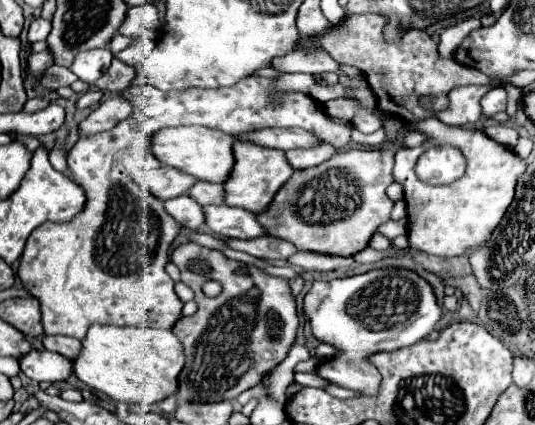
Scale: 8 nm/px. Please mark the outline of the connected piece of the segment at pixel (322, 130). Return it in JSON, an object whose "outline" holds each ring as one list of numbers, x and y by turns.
{"outline":[[247,77,233,87,219,87,219,89,189,89,189,91,171,91,163,93,155,87,131,87,121,93,127,97,131,105,135,105,135,113,113,129,103,131,93,137,79,139,67,155,67,165,71,171,71,179,85,189,87,203,85,209,71,221,63,225,45,223,35,229,27,241,27,247,21,255,19,265,19,279,25,289,35,295,41,303,41,325,45,335,69,335,75,339,83,339,87,327,91,323,105,323,105,325,145,325,145,327,161,327,171,329,175,321,181,317,181,299,173,291,173,281,165,273,165,265,169,261,169,245,179,233,179,223,167,215,163,209,163,201,155,199,153,195,139,191,137,185,127,177,121,155,127,153,131,147,149,149,149,139,155,131,163,127,179,127,179,125,205,125,219,129,229,135,265,129,265,127,299,127,315,133,319,139,327,139,341,149,345,143,351,141,351,129,335,123,323,109,321,103,307,97,305,93,279,93,273,87,271,79,265,77]]}

